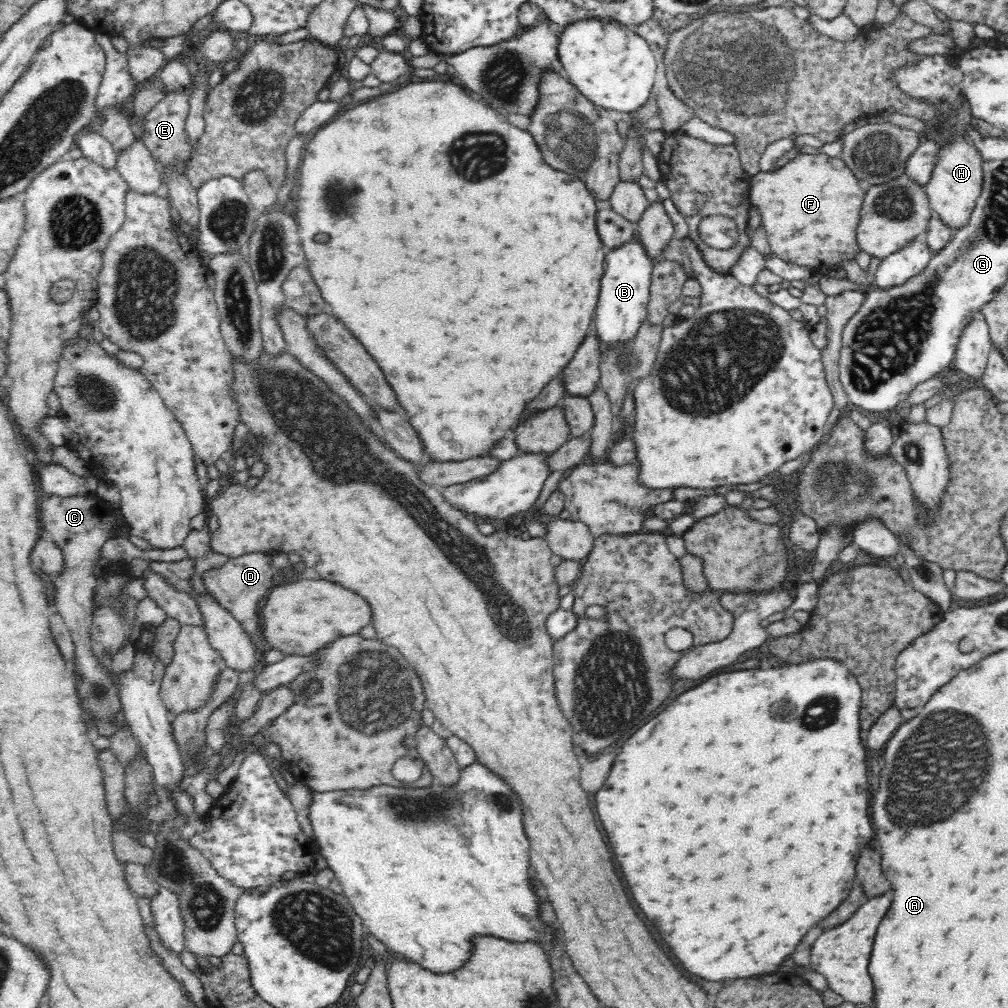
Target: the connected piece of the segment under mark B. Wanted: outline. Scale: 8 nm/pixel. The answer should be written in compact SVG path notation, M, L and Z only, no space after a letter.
M636 230L626 242L606 252L603 262L604 274L600 279L598 302L592 325L603 347L607 347L622 341L628 342L637 333L641 323L647 320L651 274L655 261L648 255Z

